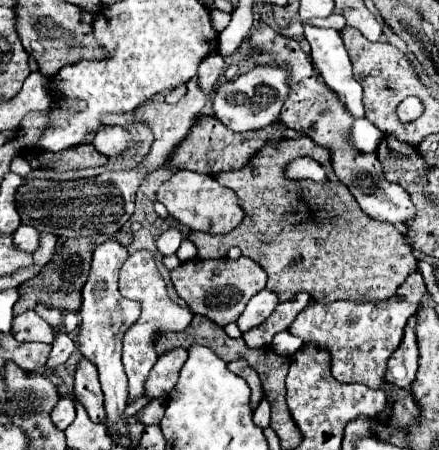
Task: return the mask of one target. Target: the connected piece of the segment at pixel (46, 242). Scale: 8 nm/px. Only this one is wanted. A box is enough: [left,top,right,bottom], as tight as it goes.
[33,233,57,267]

